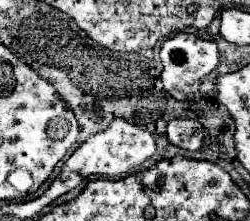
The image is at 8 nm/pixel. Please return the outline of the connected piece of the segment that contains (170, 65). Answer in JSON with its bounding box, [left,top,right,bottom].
[161,34,219,100]

